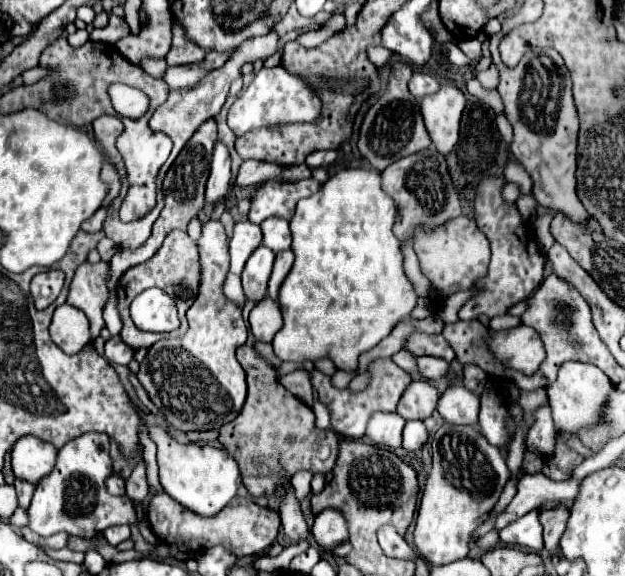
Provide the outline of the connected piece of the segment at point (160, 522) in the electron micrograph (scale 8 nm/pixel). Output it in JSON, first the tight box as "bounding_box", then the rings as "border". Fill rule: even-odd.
{"bounding_box":[149,493,281,557],"border":[[[159,493],[149,503],[149,525],[157,535],[157,539],[169,547],[187,547],[189,551],[203,551],[221,545],[235,557],[245,557],[245,555],[253,557],[253,555],[261,555],[265,549],[269,549],[275,543],[281,527],[281,519],[275,509],[261,507],[245,497],[235,497],[235,501],[223,507],[221,513],[217,513],[215,517],[199,517],[195,515],[195,511],[185,509],[169,495]]]}

